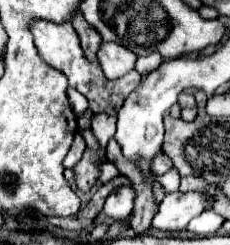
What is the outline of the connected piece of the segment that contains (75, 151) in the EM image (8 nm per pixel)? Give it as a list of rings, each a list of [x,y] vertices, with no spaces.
[[[76,132],[76,134],[74,134],[74,142],[72,142],[72,146],[70,146],[70,152],[68,152],[68,154],[66,154],[66,158],[64,158],[64,166],[66,166],[66,168],[76,166],[76,164],[78,164],[78,160],[82,158],[84,148],[86,148],[86,144],[82,142],[82,134],[80,134],[80,132]]]

